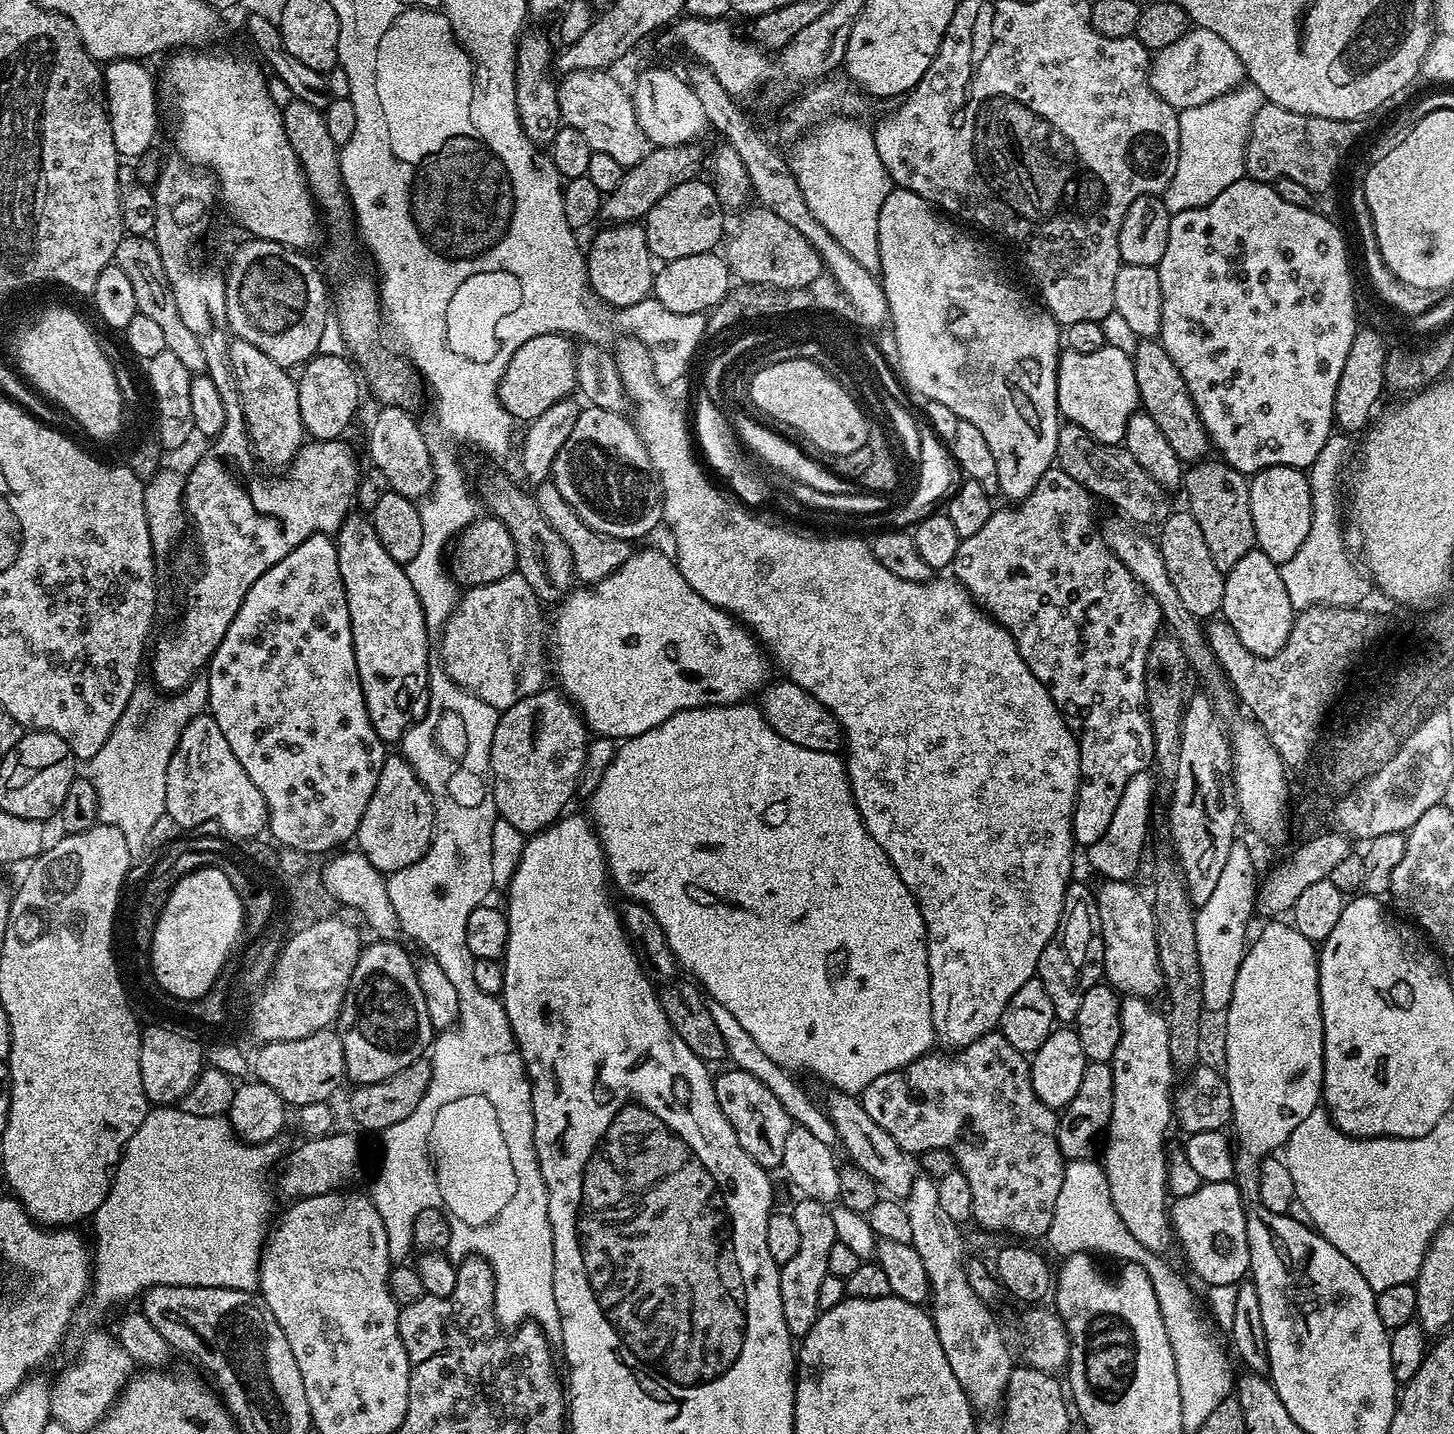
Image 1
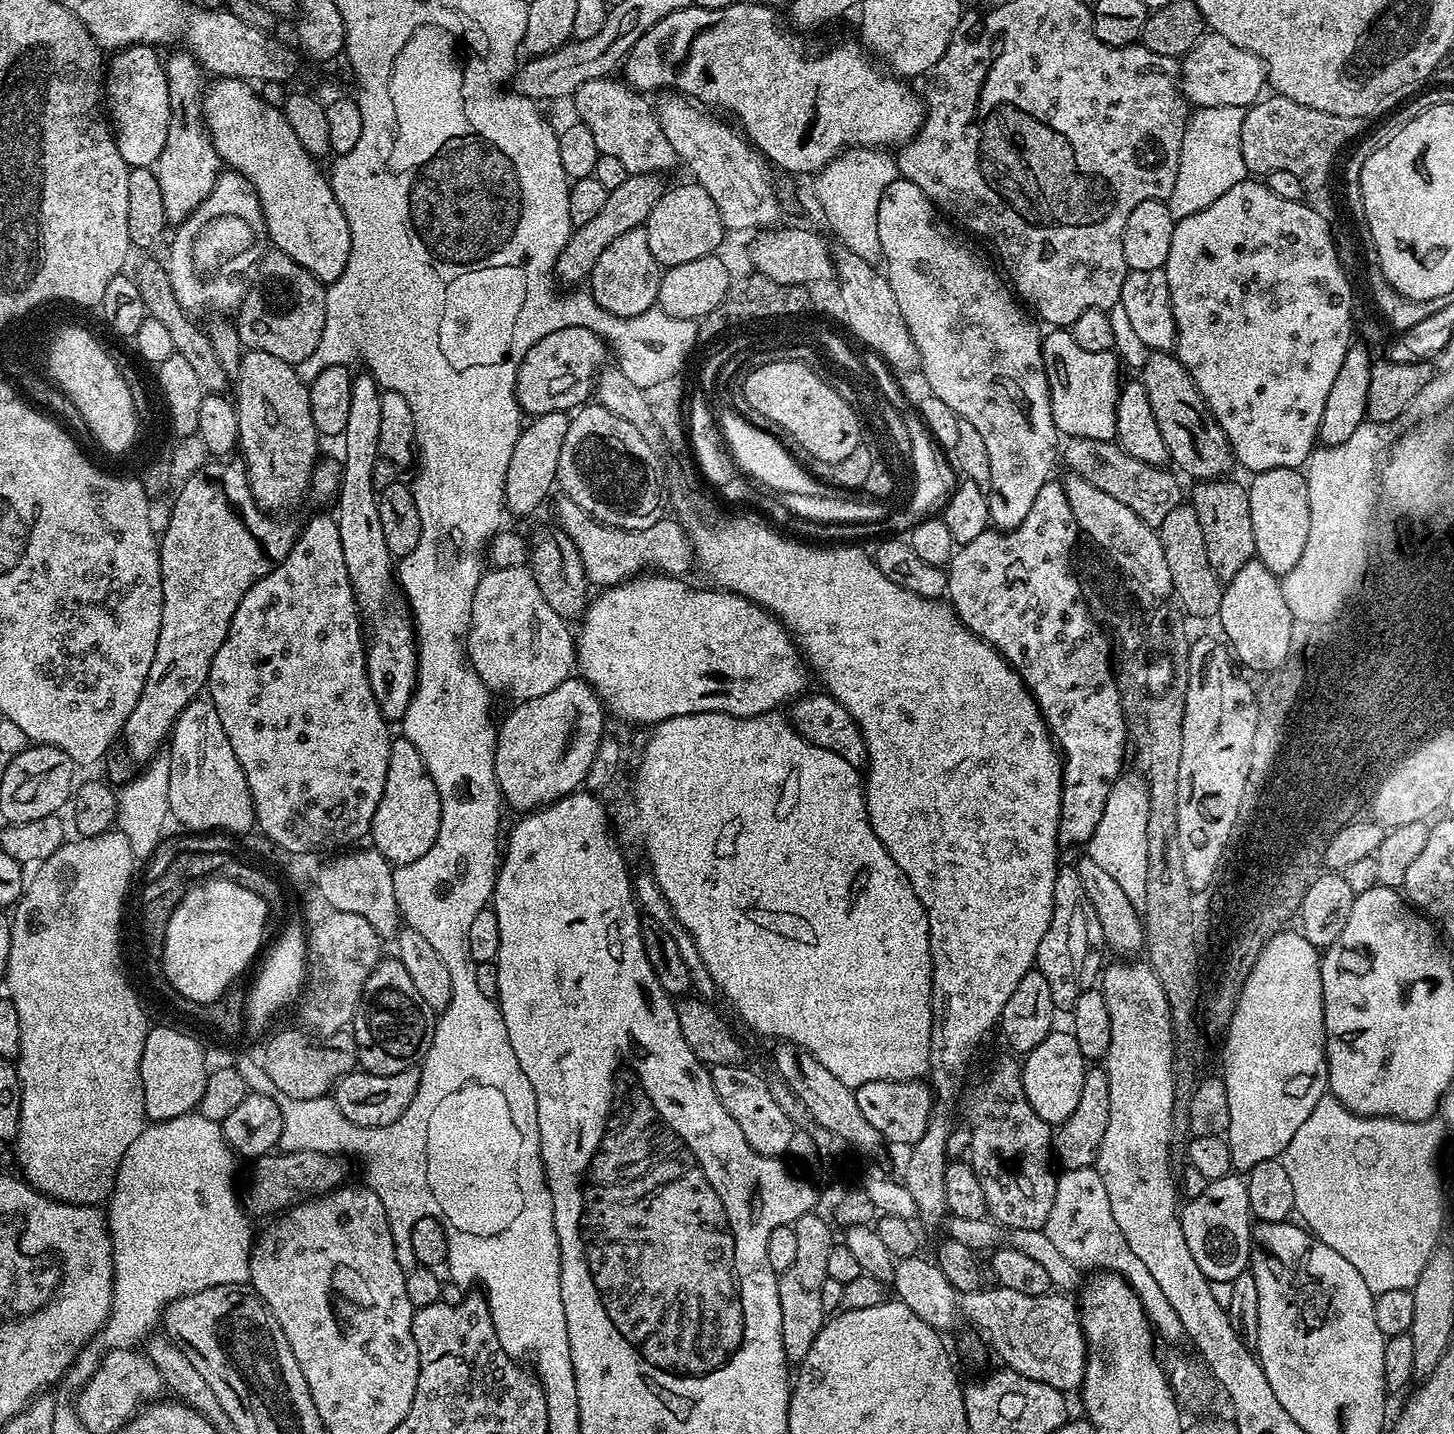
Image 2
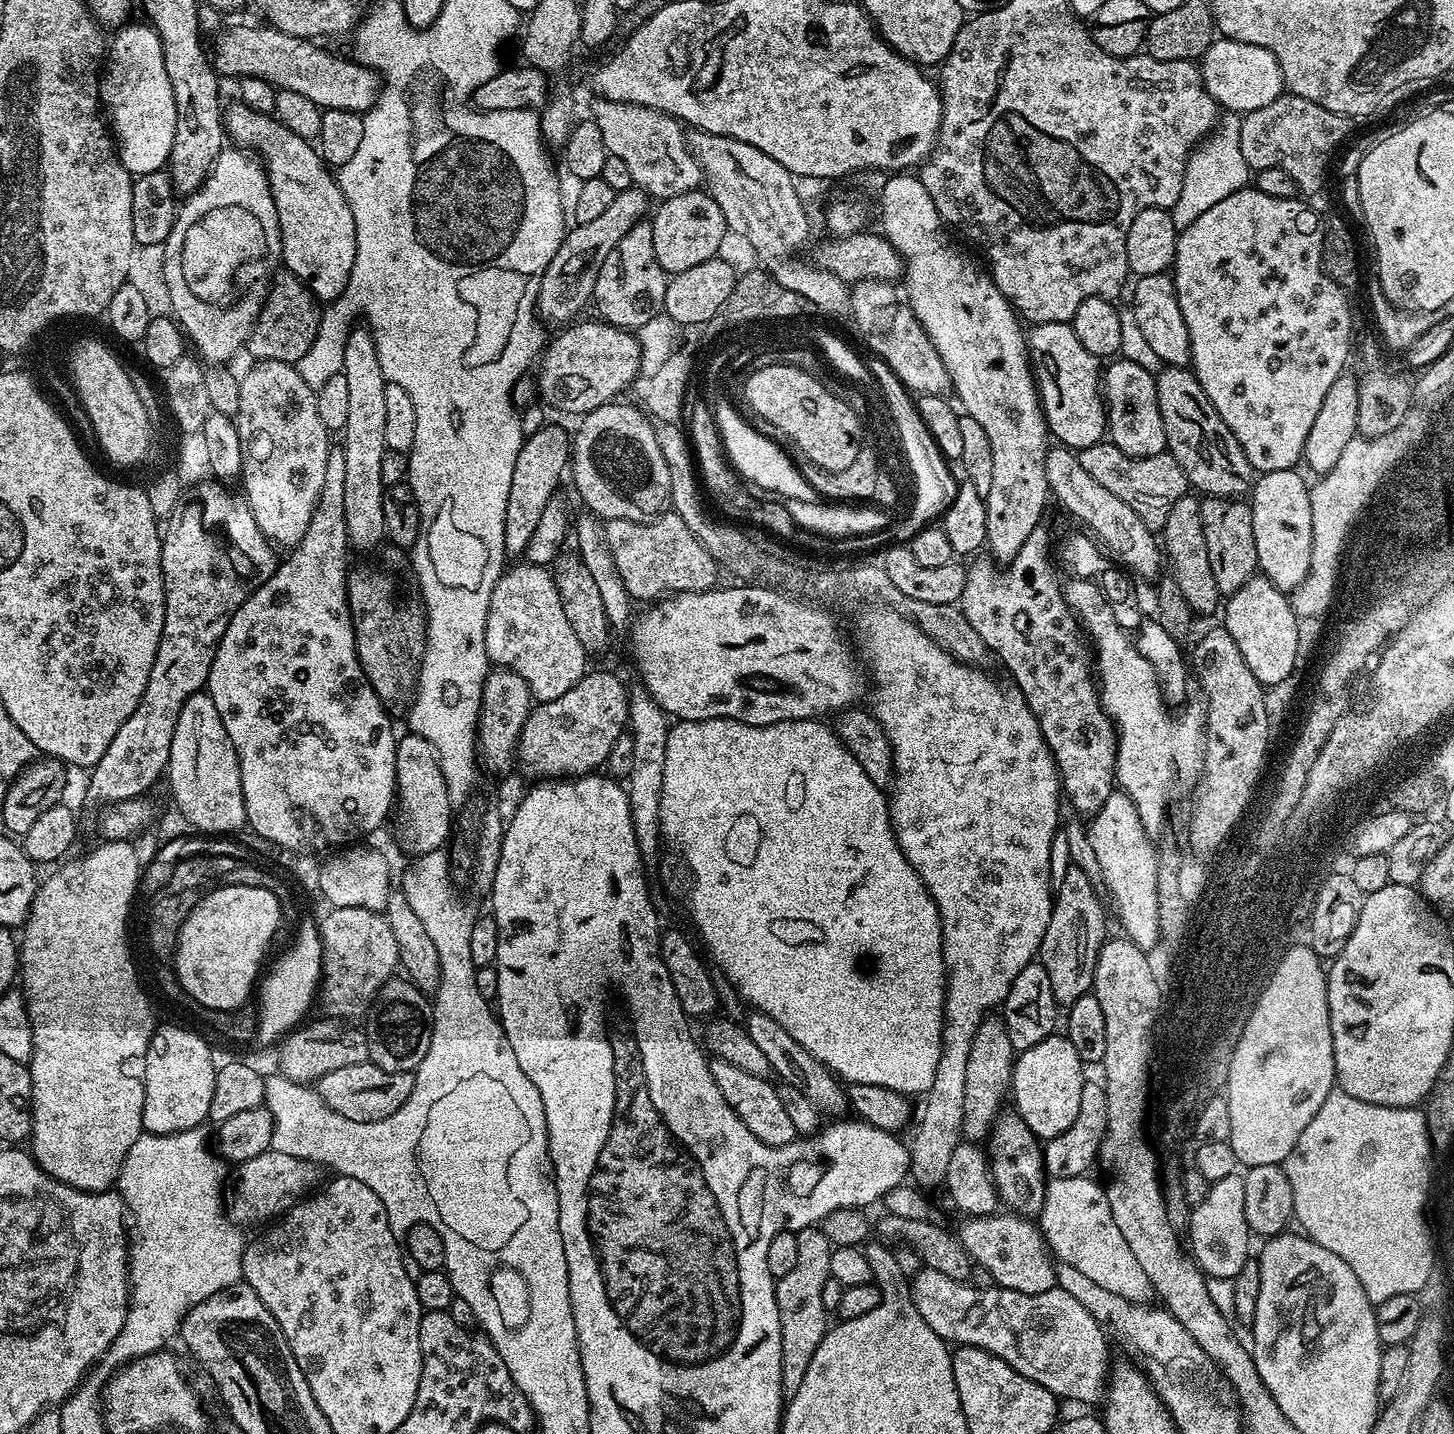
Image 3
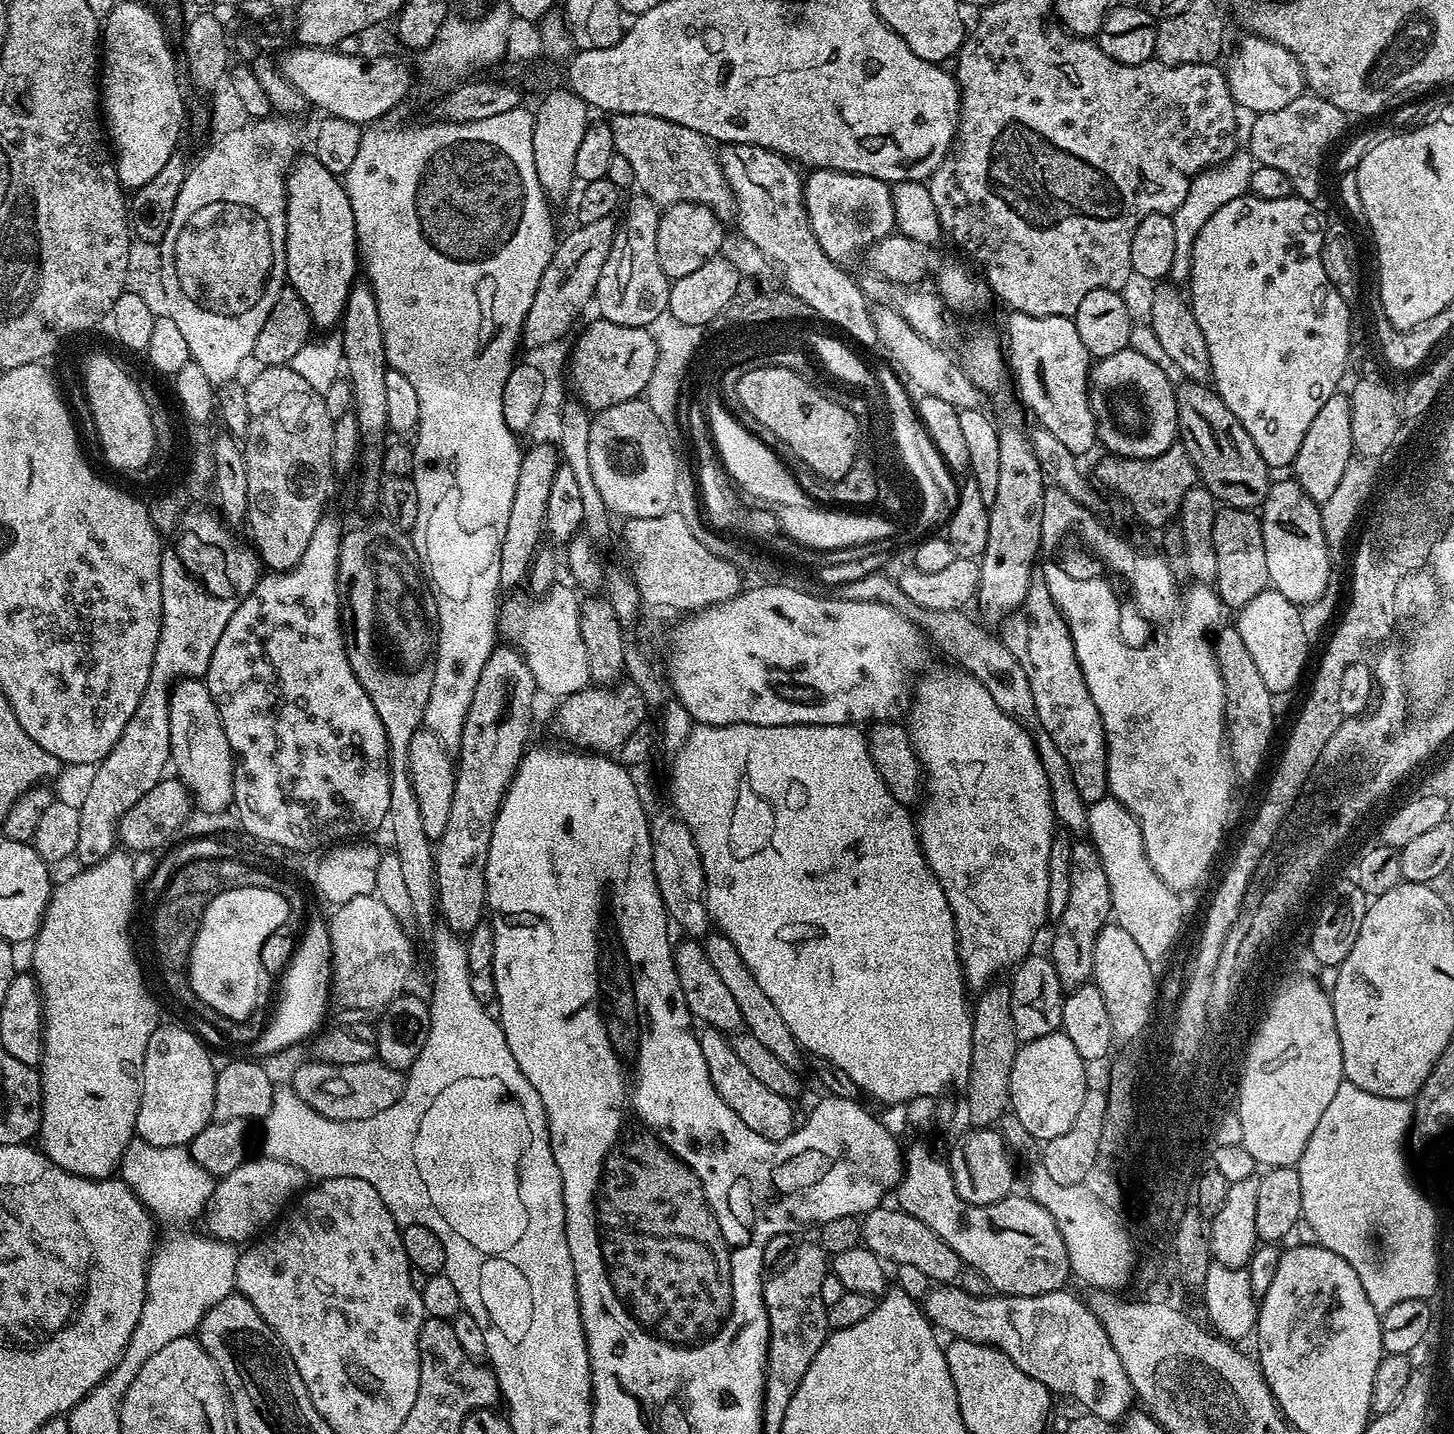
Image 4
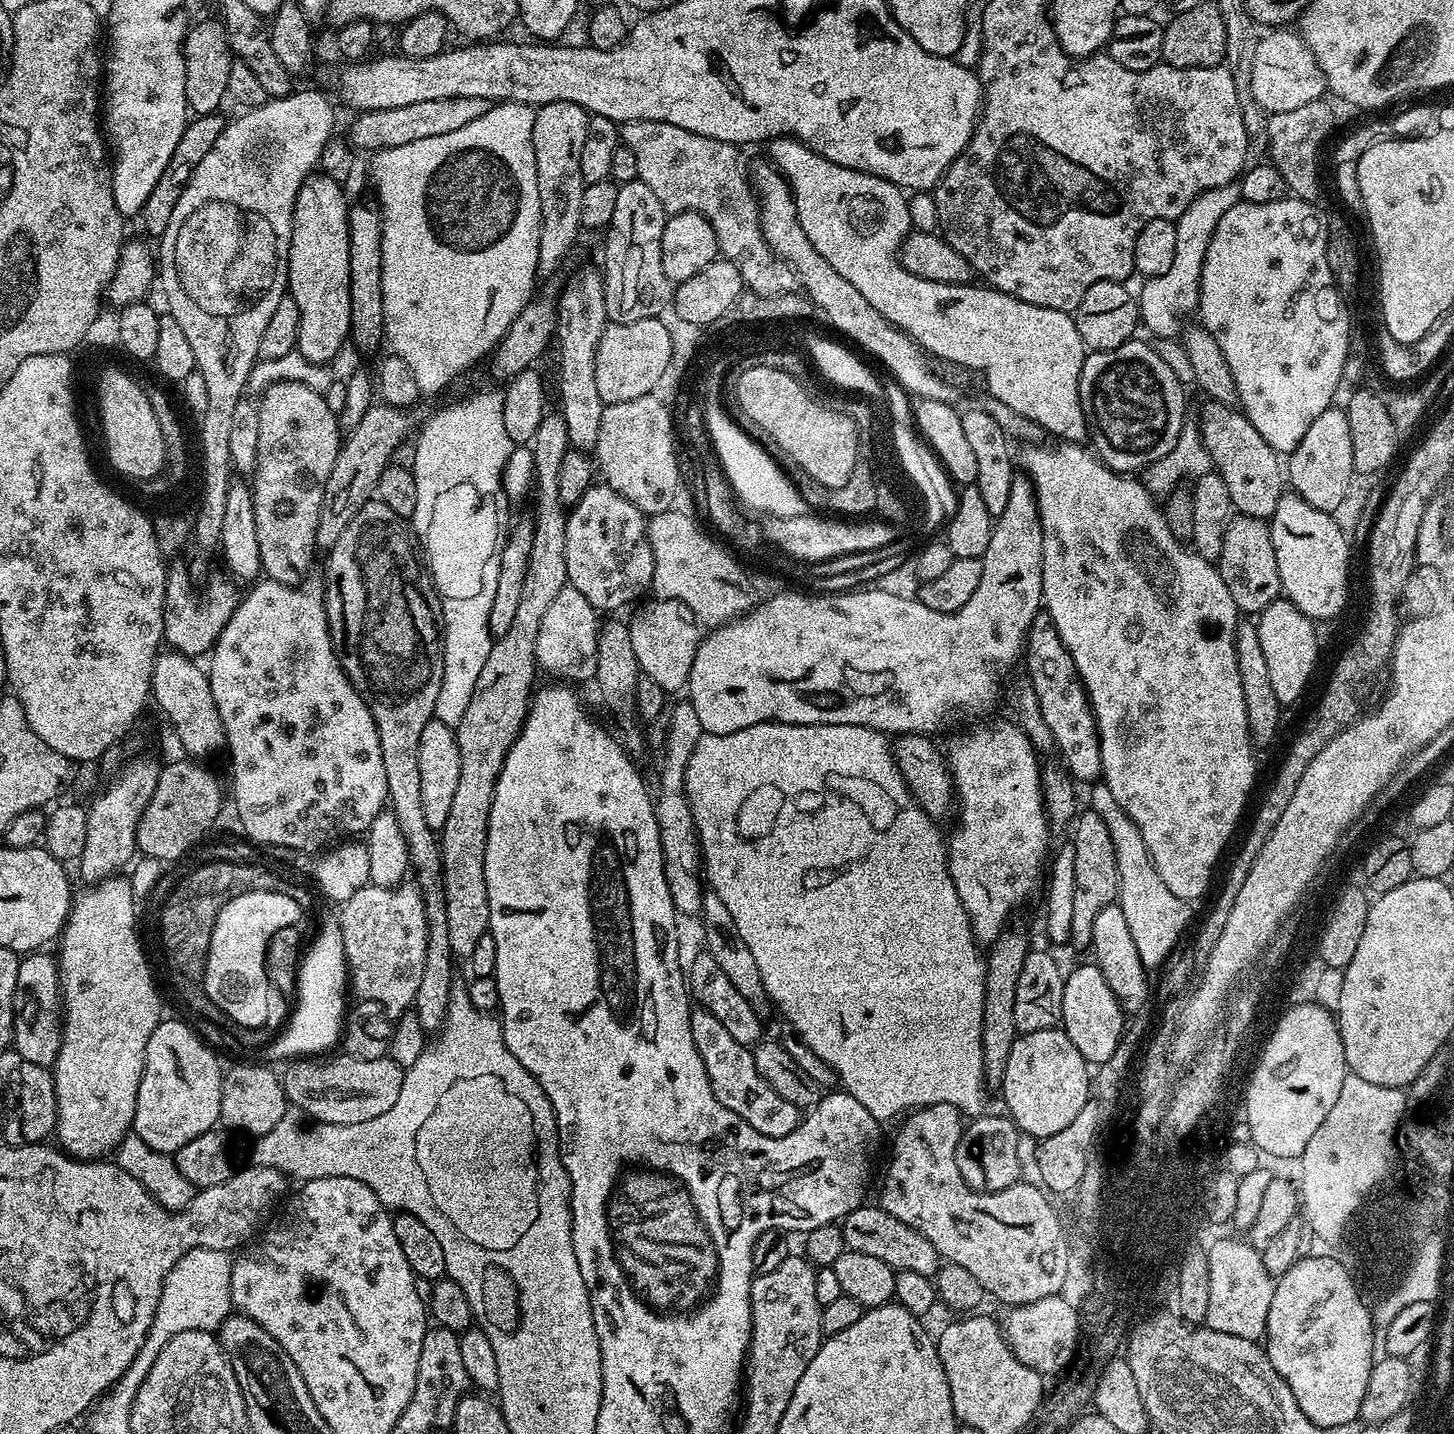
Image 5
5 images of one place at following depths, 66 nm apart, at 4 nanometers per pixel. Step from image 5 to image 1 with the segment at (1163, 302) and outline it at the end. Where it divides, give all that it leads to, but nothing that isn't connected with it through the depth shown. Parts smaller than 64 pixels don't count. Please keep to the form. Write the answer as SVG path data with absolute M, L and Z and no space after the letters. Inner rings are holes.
M1248 82L1202 106L1185 108L1179 113L1178 170L1174 170L1170 186L1162 193L1169 213L1206 206L1214 202L1214 198L1218 198L1226 186L1245 179L1244 151L1248 145L1248 128L1254 114L1258 114L1261 103L1259 90Z

